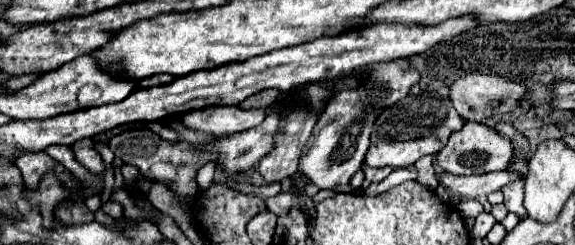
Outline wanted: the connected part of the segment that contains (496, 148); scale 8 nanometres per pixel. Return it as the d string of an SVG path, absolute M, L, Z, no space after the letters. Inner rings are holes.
M466 121L466 125L452 133L446 147L436 155L438 165L452 175L482 175L482 173L492 173L492 171L504 171L508 169L512 161L512 143L500 135L496 129L490 129L482 123L476 121Z

